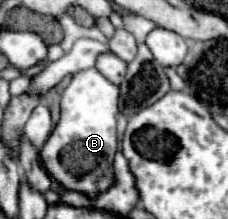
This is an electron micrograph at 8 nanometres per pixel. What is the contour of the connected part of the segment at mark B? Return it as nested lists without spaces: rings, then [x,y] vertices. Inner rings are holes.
[[[98,69],[78,71],[62,93],[62,113],[52,135],[40,149],[40,161],[46,173],[64,189],[96,197],[114,185],[114,155],[118,149],[116,115],[118,85],[110,83]]]

